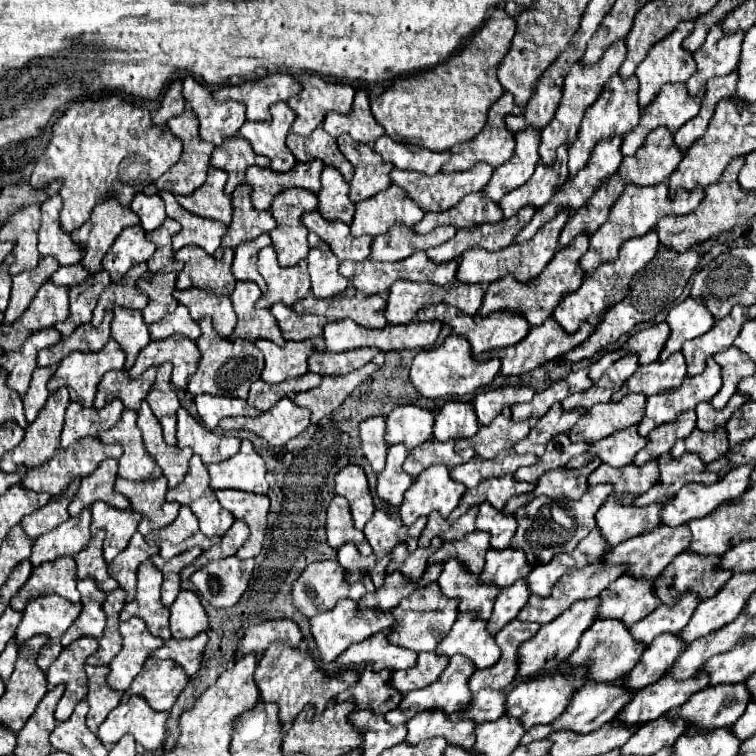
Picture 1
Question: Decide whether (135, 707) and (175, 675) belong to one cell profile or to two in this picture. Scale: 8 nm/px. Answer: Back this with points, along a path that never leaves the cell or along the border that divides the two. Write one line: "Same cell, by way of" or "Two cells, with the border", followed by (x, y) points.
Two cells, with the border (121, 703), (126, 703), (132, 696), (138, 695), (143, 696), (148, 701), (148, 704), (154, 710), (157, 710), (158, 712), (169, 712)

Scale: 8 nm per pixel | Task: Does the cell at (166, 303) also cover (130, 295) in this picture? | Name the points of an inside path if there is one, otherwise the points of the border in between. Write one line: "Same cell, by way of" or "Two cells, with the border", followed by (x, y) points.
Two cells, with the border (137, 282), (137, 287), (142, 292), (145, 292), (149, 298), (148, 305), (142, 311)

